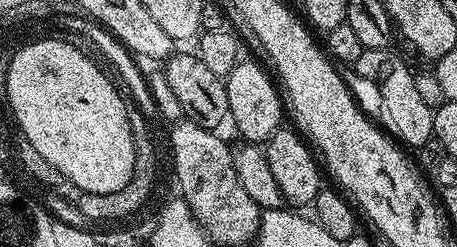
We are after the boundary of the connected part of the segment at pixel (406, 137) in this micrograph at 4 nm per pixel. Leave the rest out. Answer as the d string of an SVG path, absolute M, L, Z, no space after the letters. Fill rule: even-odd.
M389 48L362 50L355 71L361 76L370 76L377 83L377 88L381 91L381 104L385 107L385 116L389 119L388 131L402 145L410 144L410 149L415 150L433 139L433 109L429 108L427 102L423 102L423 97L417 93L414 69L409 69L393 50Z

